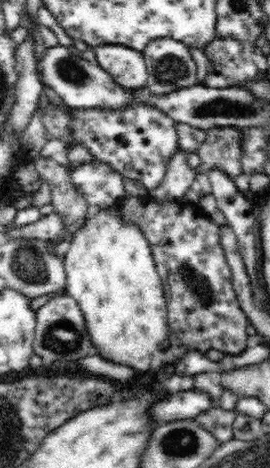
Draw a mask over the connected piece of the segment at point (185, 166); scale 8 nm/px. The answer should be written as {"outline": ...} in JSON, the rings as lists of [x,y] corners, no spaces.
{"outline":[[[182,149],[167,165],[167,172],[158,187],[149,190],[146,197],[156,203],[184,201],[184,194],[190,187],[196,187],[195,170],[188,164],[186,152]]]}

